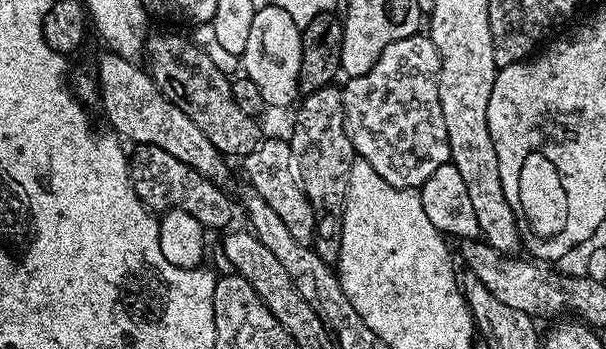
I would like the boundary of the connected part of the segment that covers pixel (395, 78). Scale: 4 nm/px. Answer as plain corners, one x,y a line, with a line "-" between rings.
420,32
389,44
365,76
342,83
345,128
356,155
370,164
381,180
397,188
421,187
437,168
451,161
439,99
440,68
433,40

